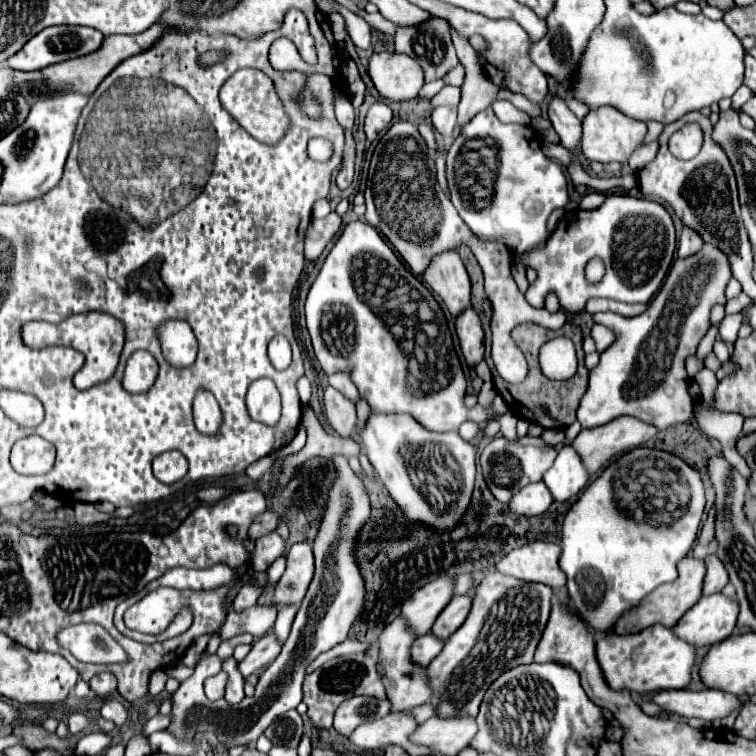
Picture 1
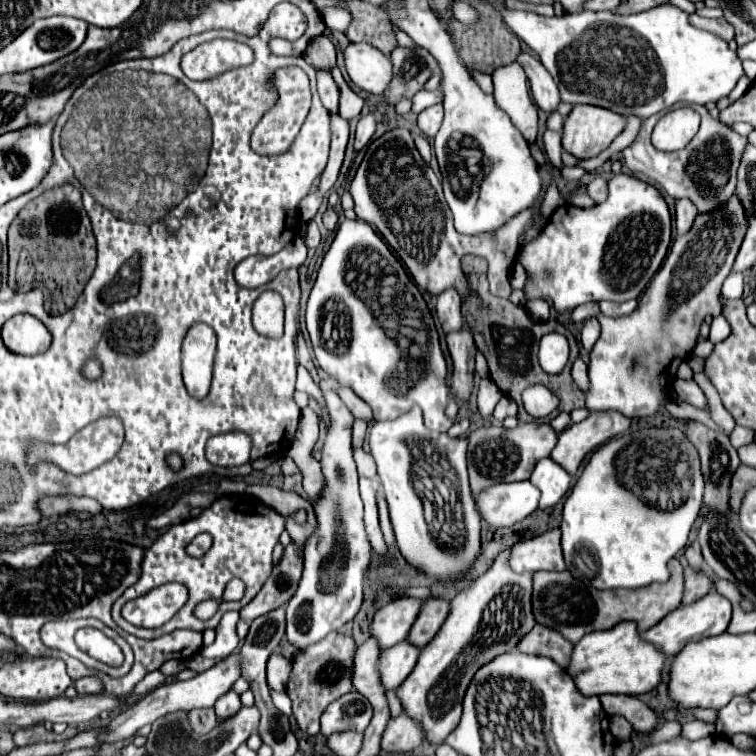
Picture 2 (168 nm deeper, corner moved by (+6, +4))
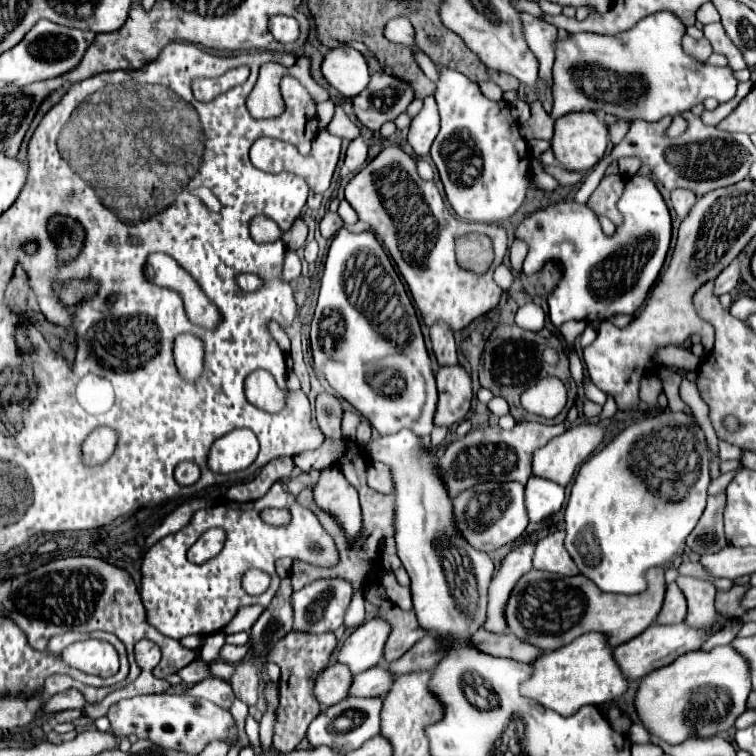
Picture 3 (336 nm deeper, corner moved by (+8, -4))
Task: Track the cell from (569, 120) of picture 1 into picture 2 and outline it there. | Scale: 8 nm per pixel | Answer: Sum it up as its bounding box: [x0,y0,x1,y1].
[517,53,559,113]

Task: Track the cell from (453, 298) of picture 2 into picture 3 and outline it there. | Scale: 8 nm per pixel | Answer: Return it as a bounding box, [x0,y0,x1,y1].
[431,323,457,365]

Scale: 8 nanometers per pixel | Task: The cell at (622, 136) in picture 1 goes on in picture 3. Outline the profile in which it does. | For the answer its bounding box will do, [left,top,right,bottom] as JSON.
[551,113,609,171]

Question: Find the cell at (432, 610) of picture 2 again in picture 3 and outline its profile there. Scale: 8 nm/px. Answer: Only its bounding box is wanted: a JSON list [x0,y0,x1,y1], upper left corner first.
[379,603,427,661]

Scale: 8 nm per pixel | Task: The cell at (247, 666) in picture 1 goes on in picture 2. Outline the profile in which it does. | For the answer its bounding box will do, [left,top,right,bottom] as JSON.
[99,653,241,745]

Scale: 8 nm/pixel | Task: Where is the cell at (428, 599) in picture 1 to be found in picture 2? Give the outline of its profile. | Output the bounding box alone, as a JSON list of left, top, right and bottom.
[369,597,421,649]

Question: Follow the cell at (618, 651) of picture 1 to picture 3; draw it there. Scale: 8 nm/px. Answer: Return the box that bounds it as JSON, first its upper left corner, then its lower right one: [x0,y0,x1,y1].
[521,633,629,715]

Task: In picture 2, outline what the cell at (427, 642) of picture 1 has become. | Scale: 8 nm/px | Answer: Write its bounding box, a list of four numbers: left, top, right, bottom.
[377,641,419,689]

